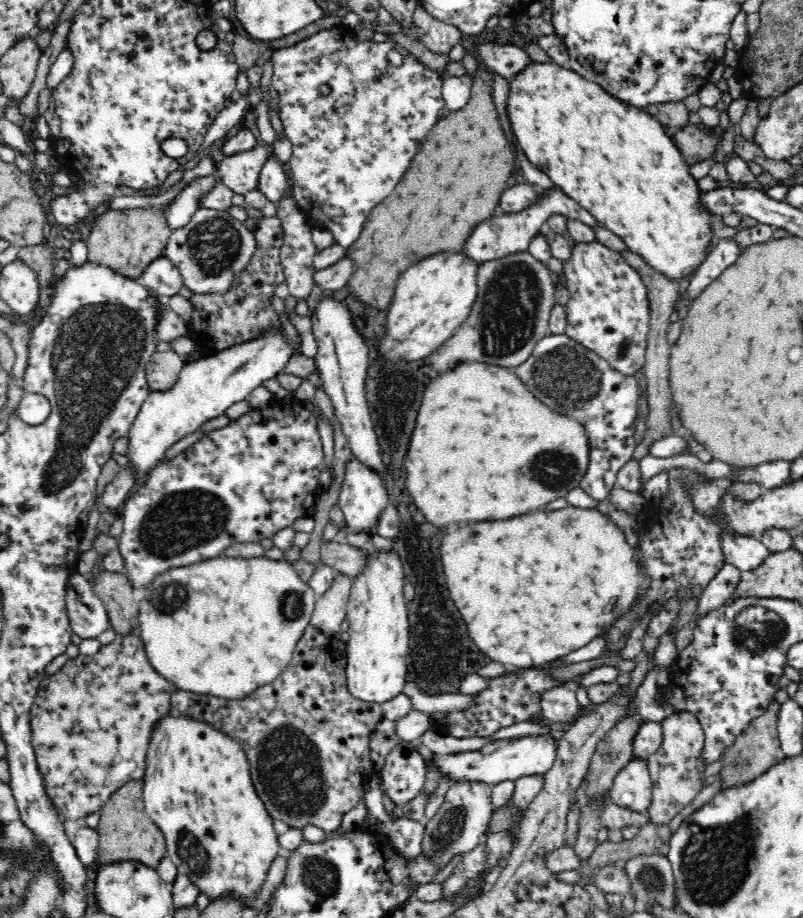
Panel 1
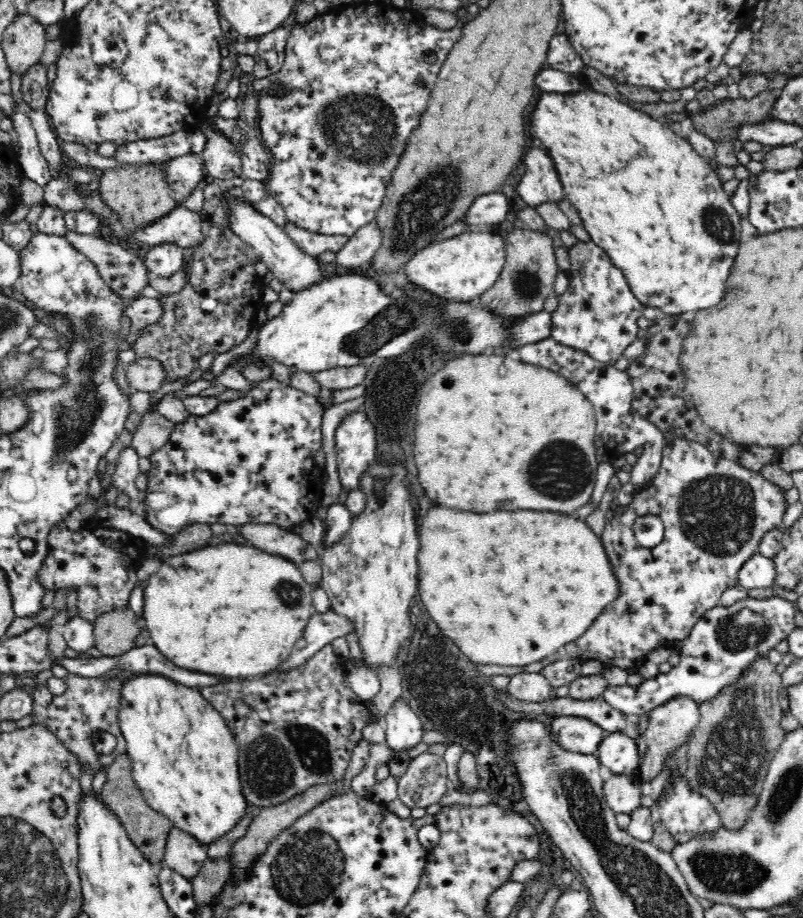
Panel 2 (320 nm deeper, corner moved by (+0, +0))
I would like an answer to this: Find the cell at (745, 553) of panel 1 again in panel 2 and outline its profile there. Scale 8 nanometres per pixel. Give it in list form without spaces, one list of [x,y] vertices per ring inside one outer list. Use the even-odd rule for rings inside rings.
[[[754,554],[748,559],[738,573],[738,584],[747,588],[770,588],[775,586],[777,572],[772,559]]]

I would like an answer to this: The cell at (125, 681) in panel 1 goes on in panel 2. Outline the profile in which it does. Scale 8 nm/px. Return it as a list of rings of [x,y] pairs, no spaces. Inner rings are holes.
[[[70,673],[66,683],[64,693],[56,696],[46,687],[45,676],[38,679],[30,688],[33,698],[33,709],[31,715],[35,722],[42,726],[47,726],[64,743],[64,746],[72,755],[78,757],[80,766],[89,764],[94,771],[101,768],[107,770],[108,766],[118,757],[126,753],[126,741],[118,727],[118,708],[120,708],[120,688],[122,680],[127,673],[123,673],[118,678],[104,681],[102,677],[86,678]],[[98,732],[108,732],[116,739],[116,746],[107,755],[98,753],[94,749],[94,734]]]

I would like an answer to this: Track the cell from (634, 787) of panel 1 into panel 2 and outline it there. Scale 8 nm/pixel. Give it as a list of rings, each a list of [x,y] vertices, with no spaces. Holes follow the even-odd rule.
[[[616,775],[606,780],[603,788],[606,803],[615,813],[630,814],[641,806],[640,783],[633,775]]]

